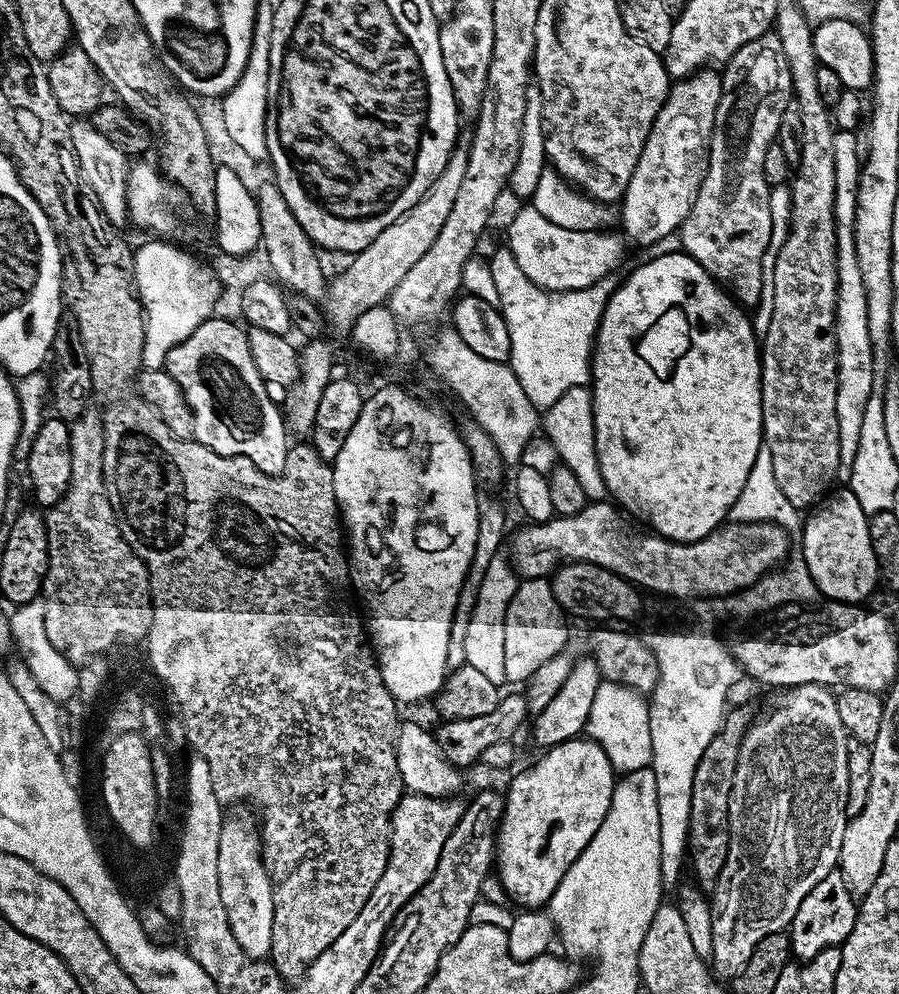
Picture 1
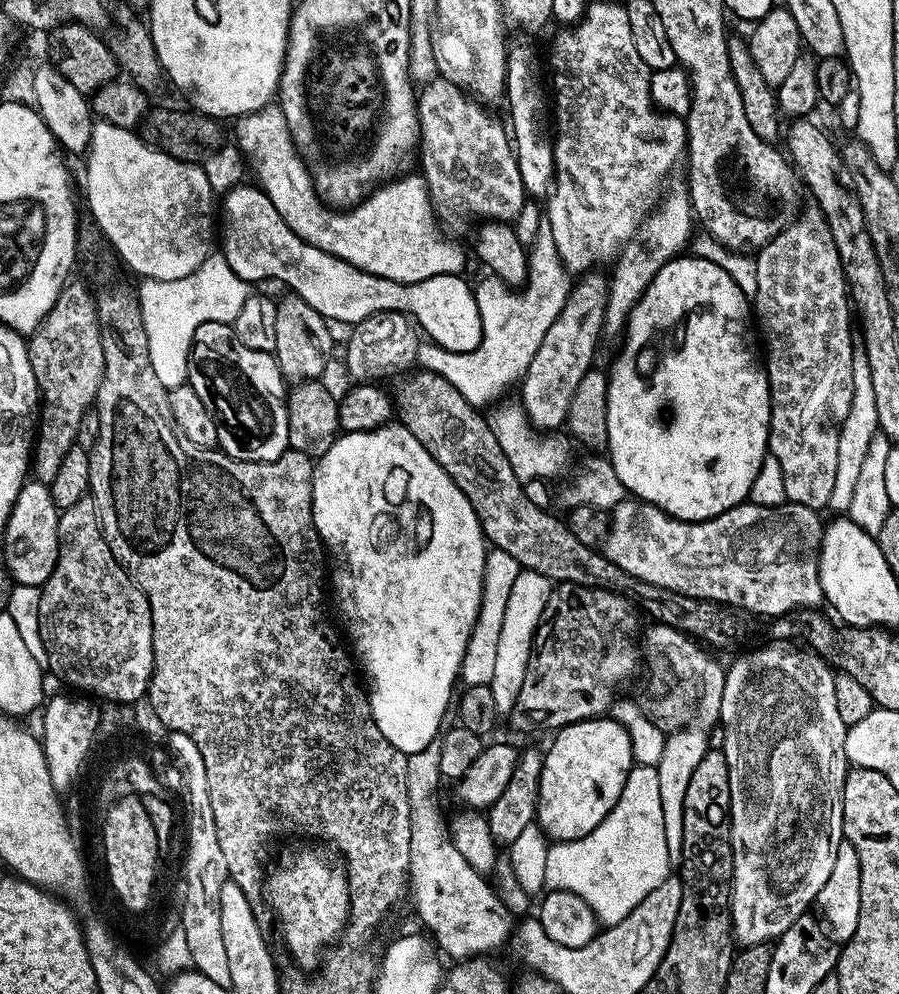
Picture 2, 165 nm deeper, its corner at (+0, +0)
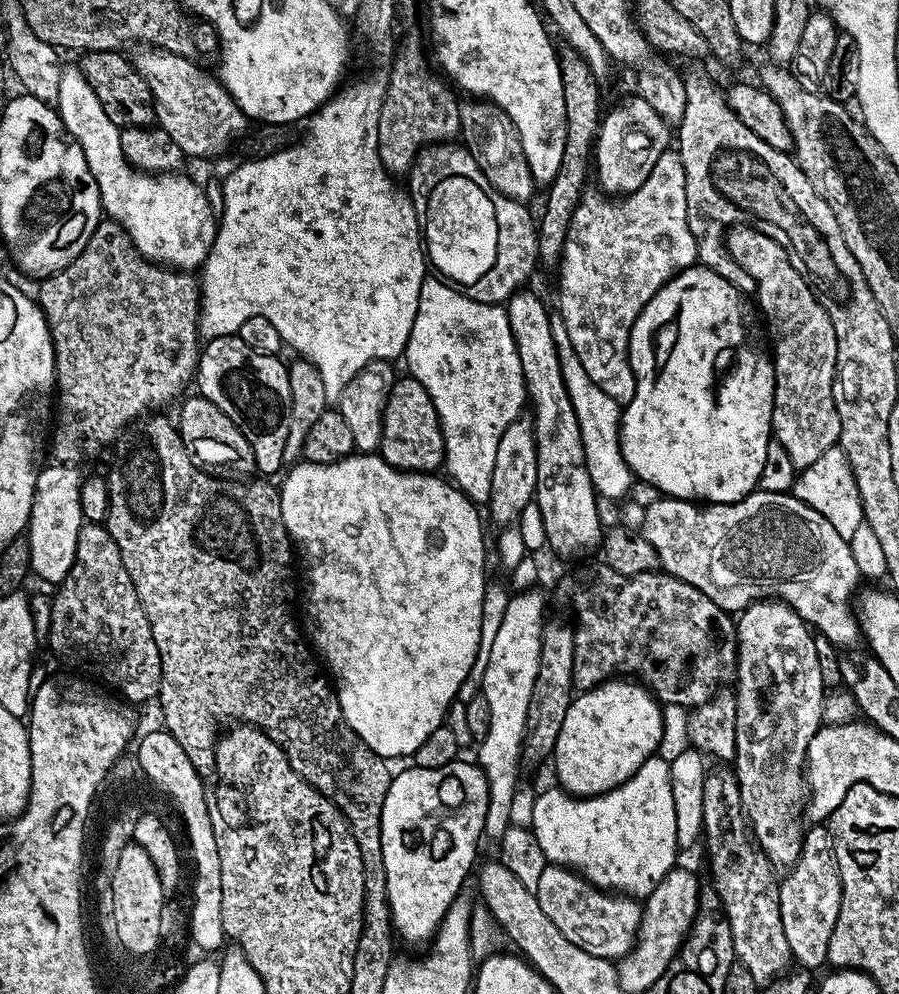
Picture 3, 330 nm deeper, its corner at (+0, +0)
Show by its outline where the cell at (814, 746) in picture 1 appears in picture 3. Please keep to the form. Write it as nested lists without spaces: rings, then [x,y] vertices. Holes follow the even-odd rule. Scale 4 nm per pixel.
[[[773,598],[770,600],[758,600],[748,605],[739,613],[740,621],[736,624],[736,640],[740,645],[734,648],[734,660],[736,656],[736,688],[734,695],[736,697],[736,759],[734,761],[734,771],[736,781],[742,794],[742,806],[744,815],[748,818],[748,826],[752,829],[752,839],[759,844],[760,849],[768,855],[768,861],[773,866],[791,866],[796,863],[800,856],[800,851],[804,846],[805,829],[800,829],[800,815],[805,815],[806,801],[810,796],[810,788],[806,783],[806,761],[808,758],[808,747],[814,738],[814,734],[822,726],[824,720],[824,702],[826,691],[824,692],[824,668],[825,665],[818,658],[818,652],[815,649],[815,635],[810,625],[794,611],[789,604],[781,604],[779,600]]]

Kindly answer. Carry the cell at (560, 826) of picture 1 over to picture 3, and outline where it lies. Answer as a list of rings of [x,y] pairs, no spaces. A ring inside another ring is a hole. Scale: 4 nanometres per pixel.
[[[628,678],[605,680],[579,695],[566,710],[554,761],[559,787],[577,798],[587,798],[625,784],[647,760],[657,755],[664,713],[660,701],[645,685]]]

